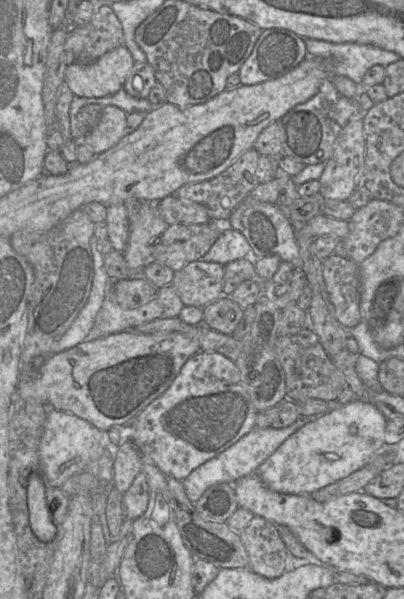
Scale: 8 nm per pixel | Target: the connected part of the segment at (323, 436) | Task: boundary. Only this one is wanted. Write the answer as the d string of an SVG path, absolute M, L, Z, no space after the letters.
M353 400L316 420L307 423L287 438L281 446L265 460L255 472L262 483L270 490L285 495L310 495L333 484L369 463L372 455L384 444L384 433L388 420L372 404Z

